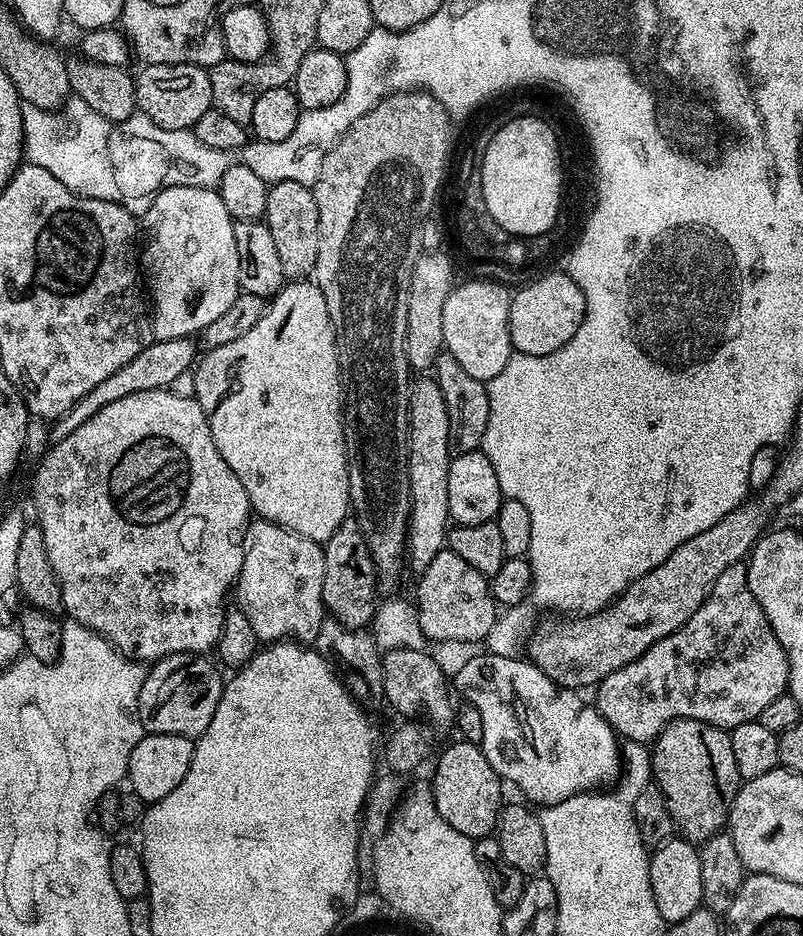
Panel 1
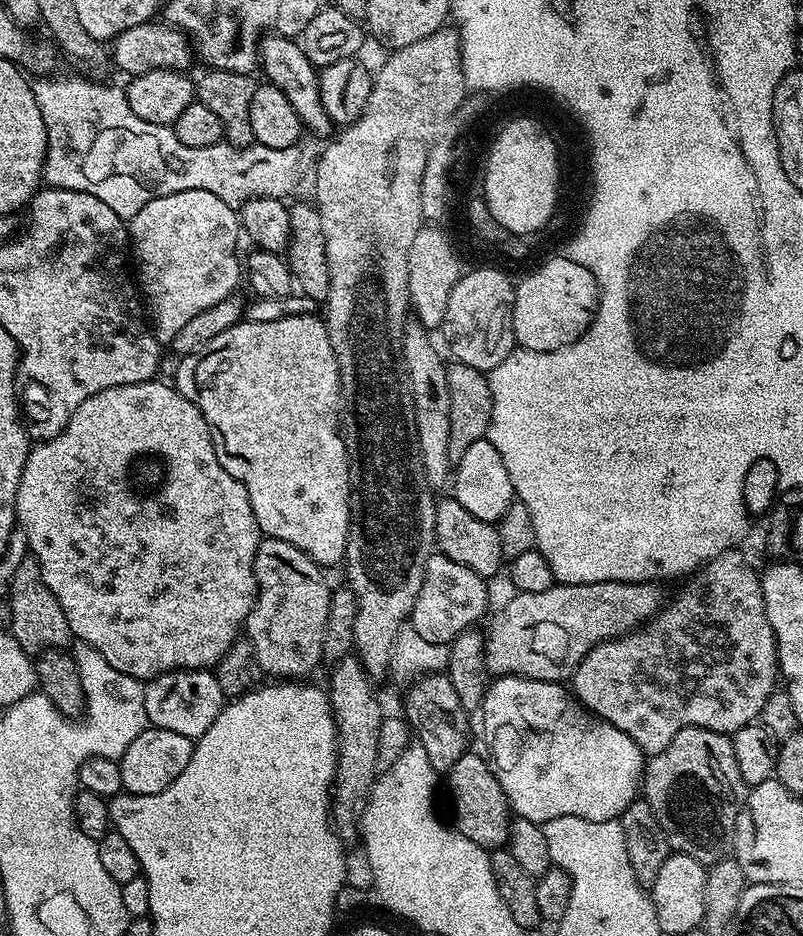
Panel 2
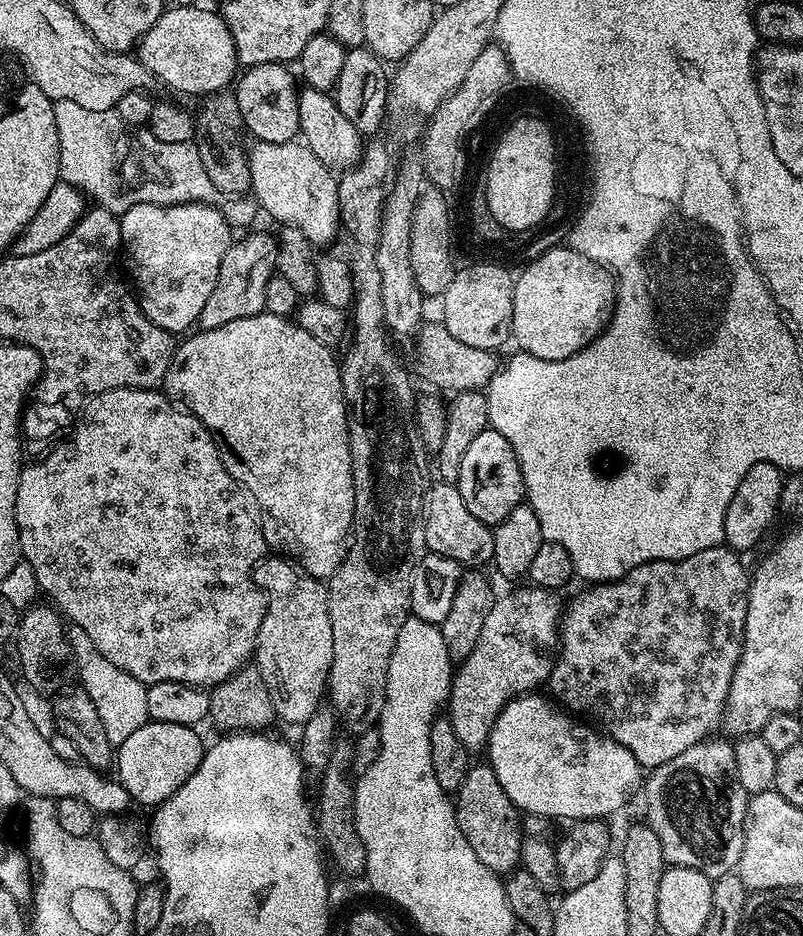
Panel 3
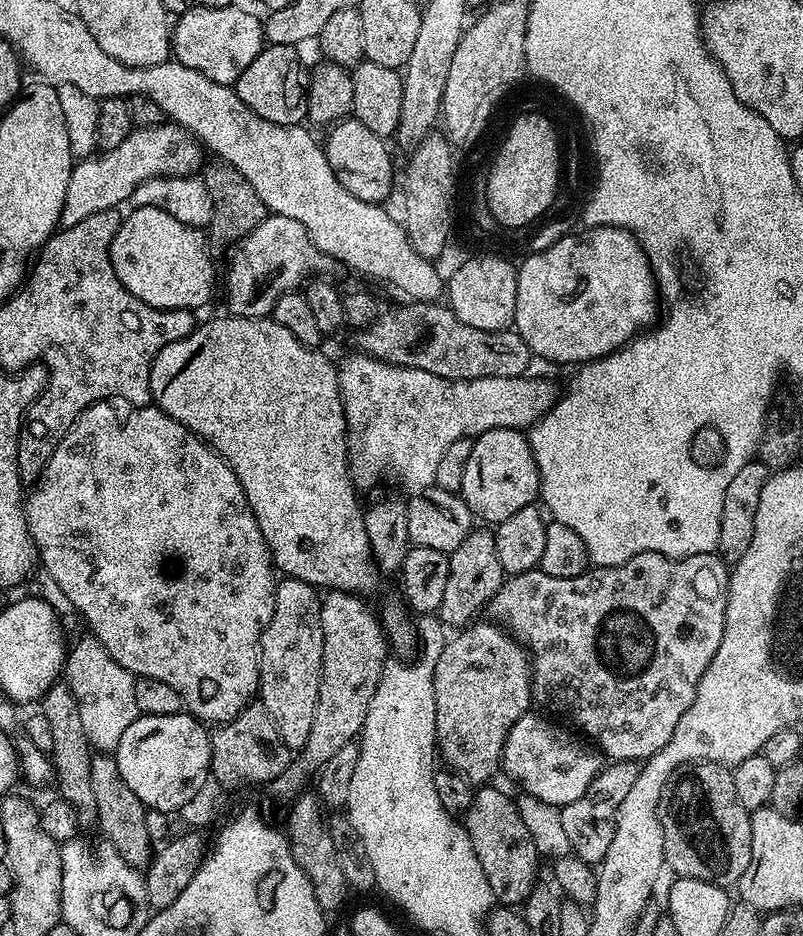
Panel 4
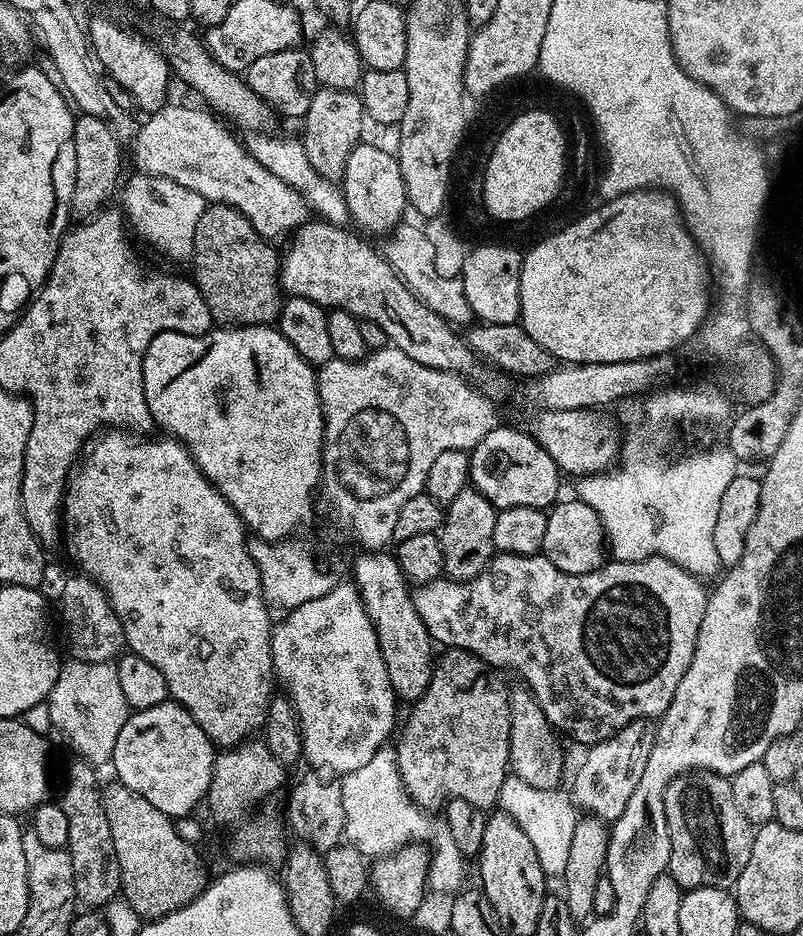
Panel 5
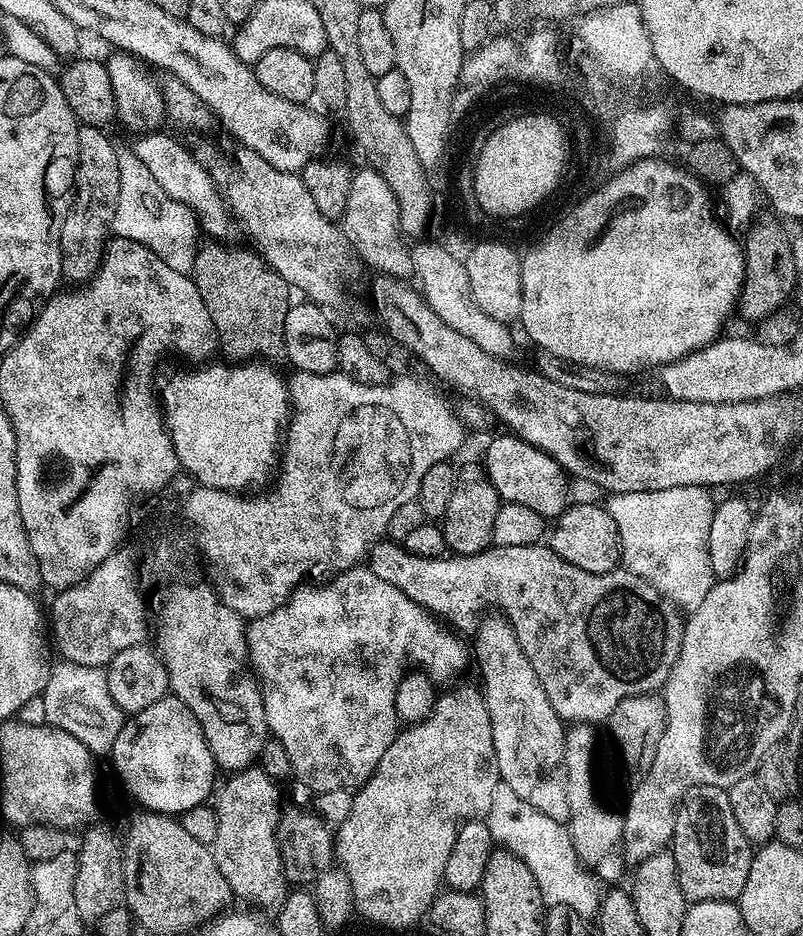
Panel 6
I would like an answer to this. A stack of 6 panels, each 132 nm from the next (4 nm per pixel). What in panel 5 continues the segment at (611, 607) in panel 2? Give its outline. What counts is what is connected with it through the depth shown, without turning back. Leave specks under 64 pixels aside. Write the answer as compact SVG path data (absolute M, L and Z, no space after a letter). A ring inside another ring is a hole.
M449 648L443 653L445 656L435 661L432 669L432 677L430 678L430 686L426 690L426 694L422 694L420 700L415 701L411 705L412 713L408 716L408 721L404 724L404 729L400 732L400 741L394 744L396 750L396 761L398 762L398 774L404 783L404 789L411 796L415 804L419 804L425 810L436 810L448 803L454 798L462 798L466 802L470 802L474 806L488 810L499 801L500 791L502 790L502 782L510 774L510 706L508 698L509 689L504 689L504 684L499 680L497 669L492 665L475 656L472 652L464 652L460 648Z

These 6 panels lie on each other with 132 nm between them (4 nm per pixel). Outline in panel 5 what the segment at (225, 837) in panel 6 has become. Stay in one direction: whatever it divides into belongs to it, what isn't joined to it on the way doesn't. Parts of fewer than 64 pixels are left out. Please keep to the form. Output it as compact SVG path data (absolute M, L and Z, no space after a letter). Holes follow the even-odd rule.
M249 738L242 744L235 745L221 751L212 762L212 777L206 797L206 805L212 811L212 816L220 824L228 824L228 852L236 862L255 862L260 866L283 865L284 857L288 854L289 845L284 844L286 828L282 823L282 816L272 808L260 808L263 800L268 800L284 784L285 765L270 754L263 739Z

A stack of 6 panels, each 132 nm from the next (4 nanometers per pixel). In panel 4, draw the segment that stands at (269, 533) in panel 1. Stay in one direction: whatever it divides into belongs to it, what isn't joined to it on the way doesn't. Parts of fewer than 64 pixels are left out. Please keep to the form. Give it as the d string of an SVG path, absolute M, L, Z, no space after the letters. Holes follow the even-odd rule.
M284 578L276 585L274 615L260 639L259 703L274 718L274 726L289 750L306 746L314 710L318 710L318 686L322 674L321 597L304 580Z

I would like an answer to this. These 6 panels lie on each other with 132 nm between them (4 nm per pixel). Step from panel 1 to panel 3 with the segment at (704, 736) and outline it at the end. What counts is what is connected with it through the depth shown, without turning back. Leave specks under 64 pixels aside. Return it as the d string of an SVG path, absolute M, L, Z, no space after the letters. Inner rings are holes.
M705 738L699 740L694 746L690 746L690 750L682 750L682 754L678 754L678 758L670 758L670 762L651 769L642 784L642 792L644 788L644 804L648 807L646 823L652 827L654 834L658 834L658 842L662 842L662 854L664 855L665 861L667 861L669 865L677 868L693 868L713 878L731 872L739 865L742 846L744 845L744 819L746 818L746 810L748 809L750 799L750 793L742 790L742 786L736 777L732 744L729 743L729 741L726 742L716 739L717 738Z

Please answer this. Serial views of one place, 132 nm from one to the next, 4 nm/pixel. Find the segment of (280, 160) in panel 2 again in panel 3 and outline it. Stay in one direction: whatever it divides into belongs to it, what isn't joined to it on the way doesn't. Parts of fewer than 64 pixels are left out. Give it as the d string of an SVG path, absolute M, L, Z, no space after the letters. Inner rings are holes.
M73 100L55 101L54 126L58 126L63 183L73 184L91 199L93 196L99 207L118 218L130 206L139 204L210 204L223 211L229 229L248 230L255 225L252 224L258 213L255 199L247 195L228 196L214 186L195 143L158 142L144 126L135 129L136 140L132 140L128 133L131 131L114 110L86 110L86 106L78 106Z

